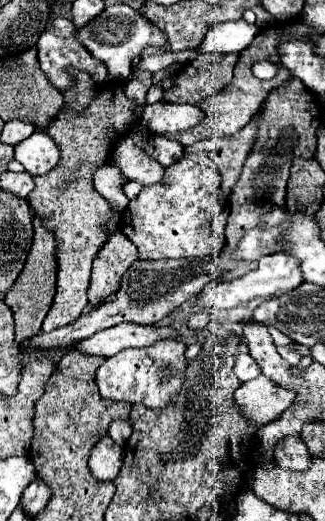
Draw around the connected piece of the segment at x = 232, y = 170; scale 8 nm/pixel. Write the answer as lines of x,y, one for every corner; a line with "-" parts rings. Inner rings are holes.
255,116
243,130
239,130
239,134
215,138
215,140
207,138
207,140
201,140
185,148
187,154
203,150
211,156
211,160
219,166
223,174
223,194
225,196
231,194
231,186
237,182
241,174
241,166
247,158
247,150
251,150
251,142
257,134
257,122
259,122
259,116

